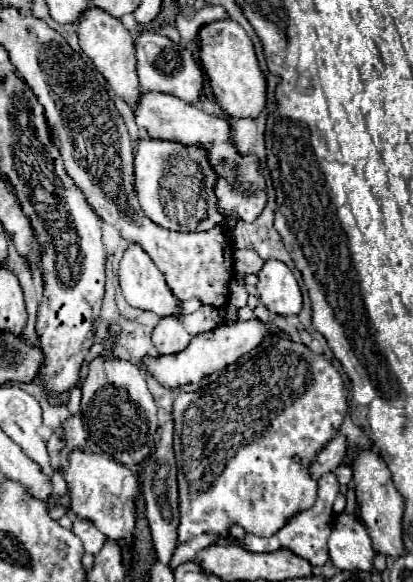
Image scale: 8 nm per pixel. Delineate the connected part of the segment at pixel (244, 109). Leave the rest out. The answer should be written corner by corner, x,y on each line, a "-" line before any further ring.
233,20
205,24
199,30
201,64
221,108
231,118
257,118
267,106
267,80
259,68
255,48
247,32

